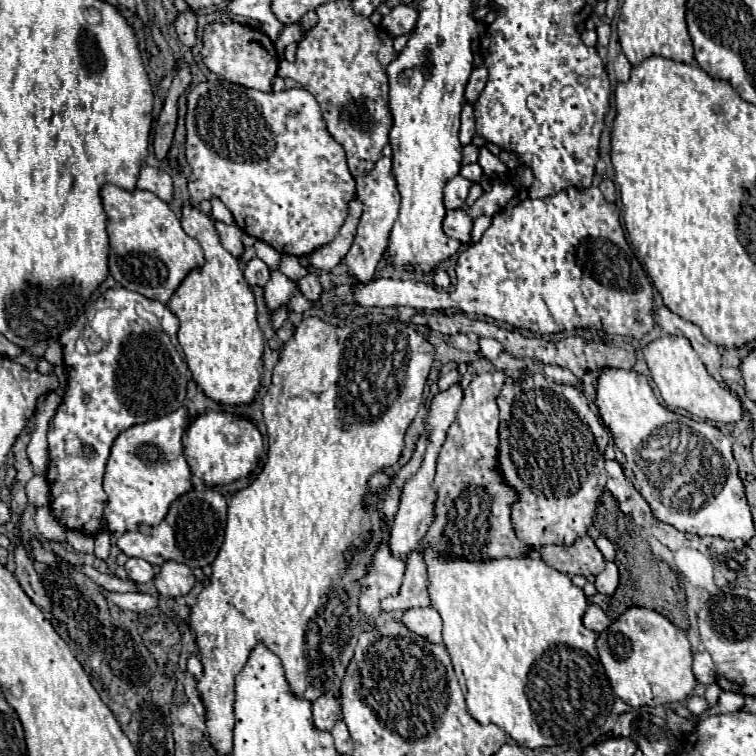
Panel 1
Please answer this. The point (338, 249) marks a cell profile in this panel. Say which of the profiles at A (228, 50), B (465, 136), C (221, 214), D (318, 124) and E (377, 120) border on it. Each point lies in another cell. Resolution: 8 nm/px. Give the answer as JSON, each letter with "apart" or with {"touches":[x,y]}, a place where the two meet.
{"A":"apart","B":"apart","C":"apart","D":{"touches":[336,232]},"E":"apart"}

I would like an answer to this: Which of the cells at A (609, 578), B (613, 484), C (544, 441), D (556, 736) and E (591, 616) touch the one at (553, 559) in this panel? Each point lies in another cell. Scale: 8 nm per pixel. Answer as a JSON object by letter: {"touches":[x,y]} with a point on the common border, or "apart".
{"A":{"touches":[603,569]},"B":"apart","C":{"touches":[563,543]},"D":{"touches":[555,569]},"E":"apart"}

